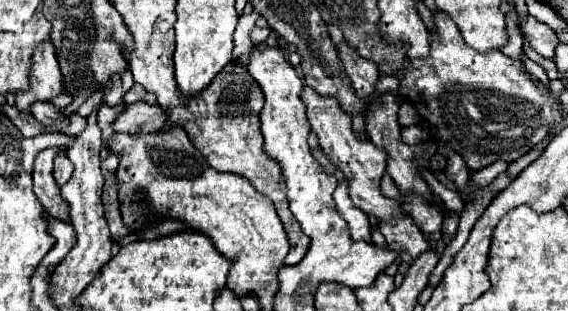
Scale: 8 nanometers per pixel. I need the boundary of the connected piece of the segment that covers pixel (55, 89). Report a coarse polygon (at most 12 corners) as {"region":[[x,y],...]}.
{"region":[[50,39],[34,51],[30,89],[16,107],[62,93],[62,73]]}

